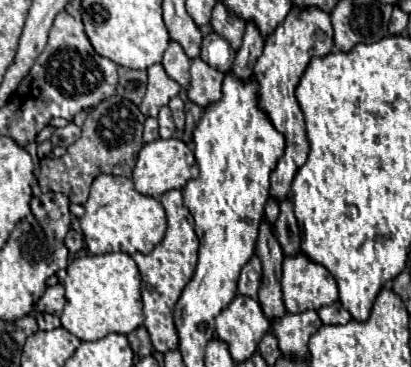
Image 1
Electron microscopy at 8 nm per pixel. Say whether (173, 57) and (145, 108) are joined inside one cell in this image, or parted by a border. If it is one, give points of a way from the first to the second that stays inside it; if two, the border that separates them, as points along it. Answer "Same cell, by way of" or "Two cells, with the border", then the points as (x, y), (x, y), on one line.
Two cells, with the border (161, 64), (164, 67), (166, 74), (172, 80), (174, 80), (174, 82), (177, 82), (180, 88), (182, 88), (182, 95)

